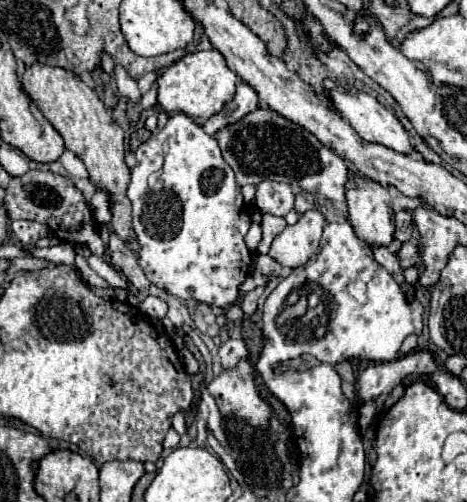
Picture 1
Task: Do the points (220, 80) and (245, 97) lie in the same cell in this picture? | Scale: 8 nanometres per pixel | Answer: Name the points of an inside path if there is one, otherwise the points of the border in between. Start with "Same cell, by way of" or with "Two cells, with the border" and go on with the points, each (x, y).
Two cells, with the border (201, 124), (211, 119), (214, 115), (219, 115), (224, 110), (224, 107), (232, 102), (239, 80)

